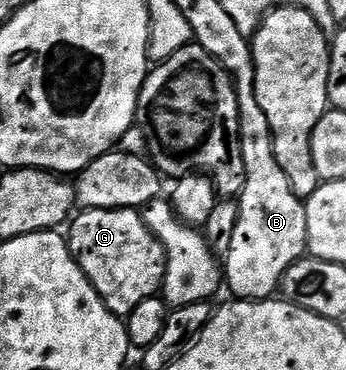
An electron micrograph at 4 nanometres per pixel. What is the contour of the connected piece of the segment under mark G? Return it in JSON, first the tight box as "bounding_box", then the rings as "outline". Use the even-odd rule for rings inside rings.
{"bounding_box":[66,207,167,315],"outline":[[[130,207],[108,211],[83,209],[70,220],[70,227],[71,235],[68,234],[66,240],[71,256],[114,315],[131,315],[141,301],[154,299],[162,292],[167,254],[161,241],[157,241],[155,234],[143,223],[138,210]]]}

